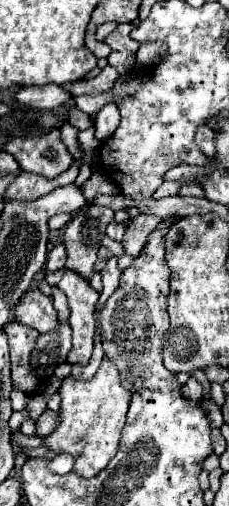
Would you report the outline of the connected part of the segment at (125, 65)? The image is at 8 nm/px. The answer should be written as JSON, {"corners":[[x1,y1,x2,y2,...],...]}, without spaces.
{"corners":[[121,23,113,33,105,37,105,43,111,47,109,65,113,65,119,73,131,73,135,69,135,53,137,53,137,41,129,37,132,31,131,23]]}

